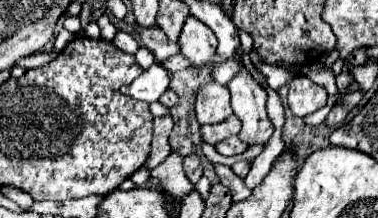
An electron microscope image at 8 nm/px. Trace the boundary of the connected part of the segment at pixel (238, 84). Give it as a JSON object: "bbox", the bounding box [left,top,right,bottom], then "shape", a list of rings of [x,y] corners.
{"bbox":[227,69,275,147],"shape":[[[247,69],[237,77],[233,77],[227,87],[231,91],[233,113],[241,121],[239,139],[247,147],[265,145],[275,129],[265,109],[267,91],[259,83],[255,83],[255,79]]]}

